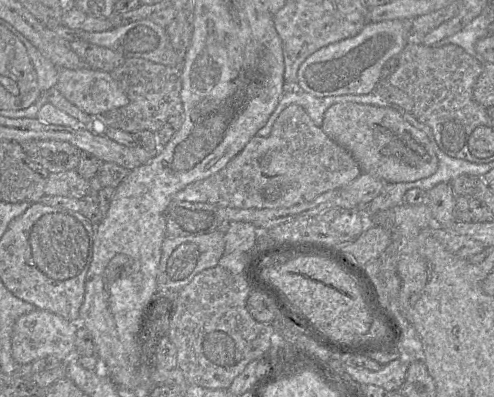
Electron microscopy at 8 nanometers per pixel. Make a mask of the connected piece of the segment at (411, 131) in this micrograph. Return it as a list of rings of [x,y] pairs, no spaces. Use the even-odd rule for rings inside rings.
[[[354,102],[336,103],[326,110],[321,128],[352,155],[361,173],[383,182],[417,181],[433,175],[438,168],[437,156],[425,133],[392,108]]]

